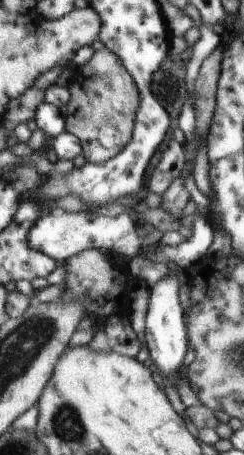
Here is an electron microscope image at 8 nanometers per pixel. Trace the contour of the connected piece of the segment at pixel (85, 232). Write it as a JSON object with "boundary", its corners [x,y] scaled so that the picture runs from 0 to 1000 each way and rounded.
{"boundary":[[[238,455],[135,492],[119,510],[119,536],[131,545],[184,554],[221,571],[270,576],[291,563],[361,547],[434,545],[455,556],[500,558],[508,567],[553,567],[582,554],[590,508],[566,503],[557,473],[508,466],[480,475],[402,475],[373,466],[275,466]]]}

